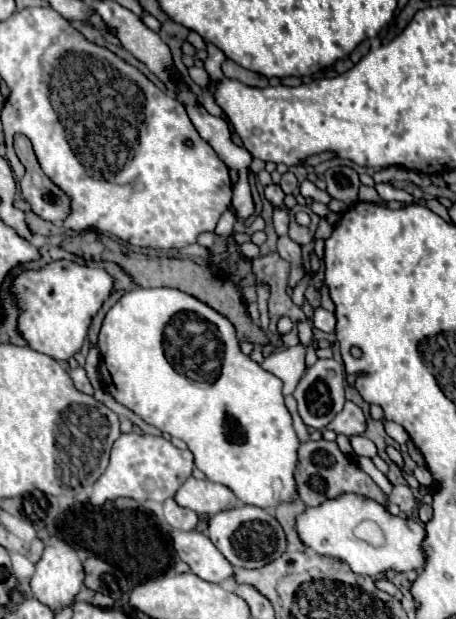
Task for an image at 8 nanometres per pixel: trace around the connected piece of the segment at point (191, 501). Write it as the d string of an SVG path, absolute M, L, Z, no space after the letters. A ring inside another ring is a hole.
M190 476L182 488L176 492L174 500L184 506L194 510L196 514L218 514L222 510L232 510L238 506L238 498L234 492L222 484L210 482L210 480L196 480Z

